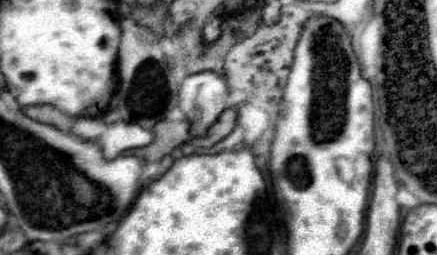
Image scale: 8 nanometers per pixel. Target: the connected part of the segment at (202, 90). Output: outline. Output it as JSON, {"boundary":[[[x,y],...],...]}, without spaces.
{"boundary":[[[199,72],[187,76],[179,86],[179,108],[191,122],[191,134],[203,136],[207,128],[227,108],[227,84],[217,72]]]}

